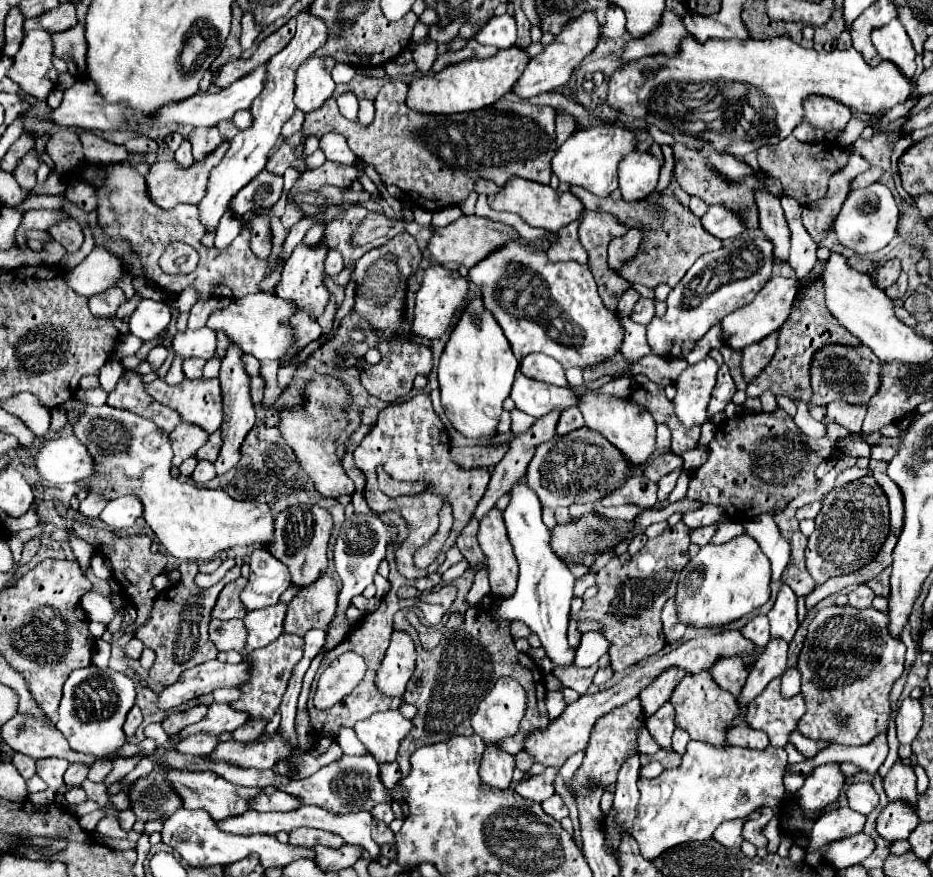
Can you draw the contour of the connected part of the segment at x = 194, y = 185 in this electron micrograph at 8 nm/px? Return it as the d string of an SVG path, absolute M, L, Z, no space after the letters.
M223 141L217 147L217 151L205 155L205 159L195 161L189 167L177 167L177 161L169 161L169 163L157 161L157 163L153 163L151 169L149 169L149 175L145 177L151 199L159 207L163 207L163 209L173 209L179 203L199 203L205 197L205 187L207 187L207 181L209 181L209 171L223 159L227 149L229 149L229 141Z

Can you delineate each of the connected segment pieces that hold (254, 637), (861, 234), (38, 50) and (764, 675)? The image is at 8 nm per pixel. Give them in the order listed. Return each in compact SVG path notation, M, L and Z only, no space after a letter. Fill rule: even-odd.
M279 601L273 607L267 607L267 609L261 609L261 611L249 611L243 617L245 627L249 631L247 647L245 647L243 655L247 655L253 649L265 647L267 643L275 641L283 633L285 611L287 611L287 603L281 603Z
M873 183L865 189L857 189L853 193L849 193L849 197L845 199L841 213L835 219L835 233L841 241L841 245L853 249L859 255L871 255L879 249L883 249L885 245L889 245L889 241L897 235L897 223L899 223L899 207L895 203L895 197L891 193L891 189L883 183Z
M41 29L29 31L25 33L23 45L15 55L15 65L9 71L9 79L17 81L25 93L37 99L47 99L57 83L53 57L51 33Z
M771 639L765 647L765 653L755 661L755 665L749 669L747 683L741 691L739 707L747 709L747 705L767 687L767 683L779 675L783 675L787 669L787 643L781 639Z

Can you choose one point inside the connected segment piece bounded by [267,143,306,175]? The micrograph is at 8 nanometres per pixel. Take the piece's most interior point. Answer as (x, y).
(284, 157)

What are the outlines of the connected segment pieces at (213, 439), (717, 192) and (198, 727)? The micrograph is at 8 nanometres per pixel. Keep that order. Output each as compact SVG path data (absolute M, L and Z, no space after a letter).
M215 431L213 435L209 435L209 441L197 451L197 457L199 459L209 459L209 461L217 459L217 451L221 449L221 443L223 443L221 431Z
M675 143L673 145L673 153L675 153L675 169L673 169L673 175L677 179L677 183L689 193L689 195L697 195L701 197L705 203L709 205L715 205L715 203L725 203L727 207L735 209L743 221L747 223L747 227L759 227L757 223L757 207L755 207L755 201L753 201L753 189L759 187L759 183L755 181L753 175L749 175L745 181L741 183L729 183L727 179L723 179L719 173L715 173L715 169L709 167L709 163L705 161L705 157L701 157L699 153L695 153L693 149L689 149L687 145L683 143Z
M211 703L209 705L209 713L205 715L205 719L201 719L195 725L189 725L189 727L181 729L177 735L171 735L171 741L185 739L189 735L199 735L199 733L207 733L207 735L219 737L223 733L233 733L245 721L247 721L247 717L243 713L231 709L227 703Z

